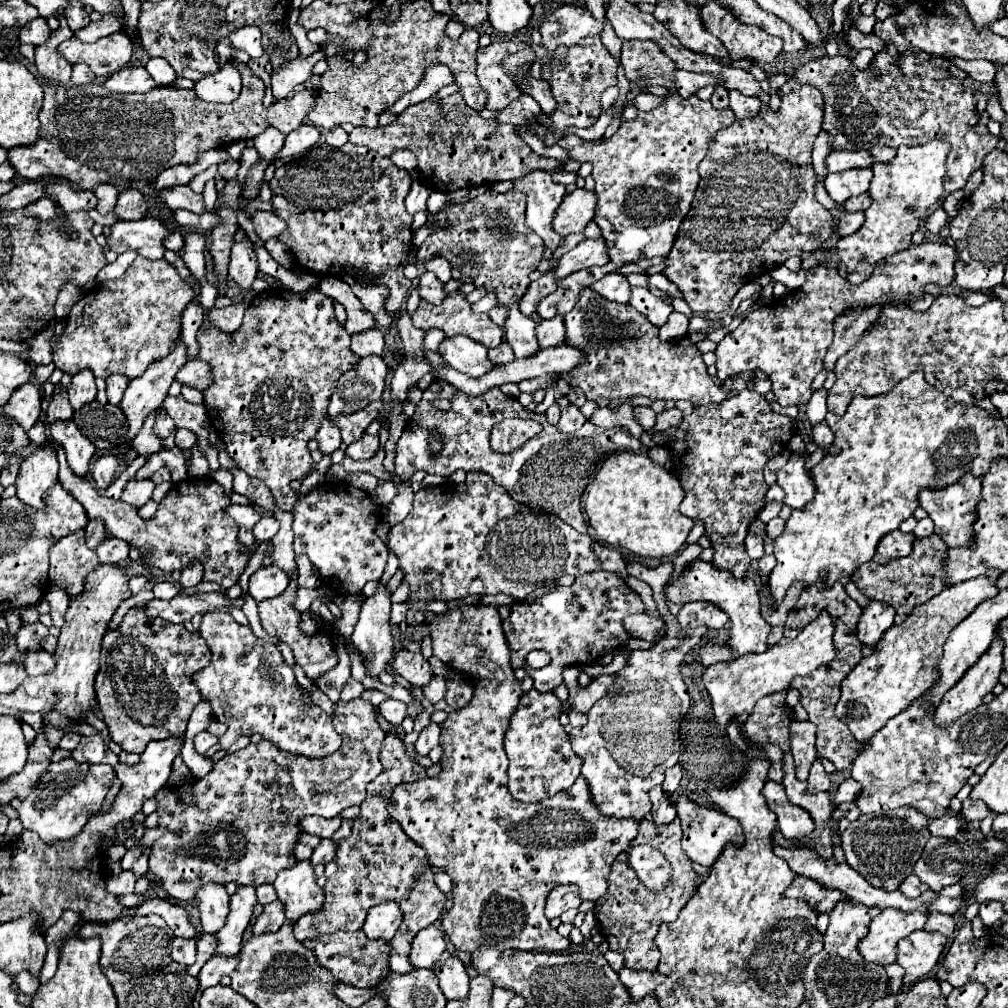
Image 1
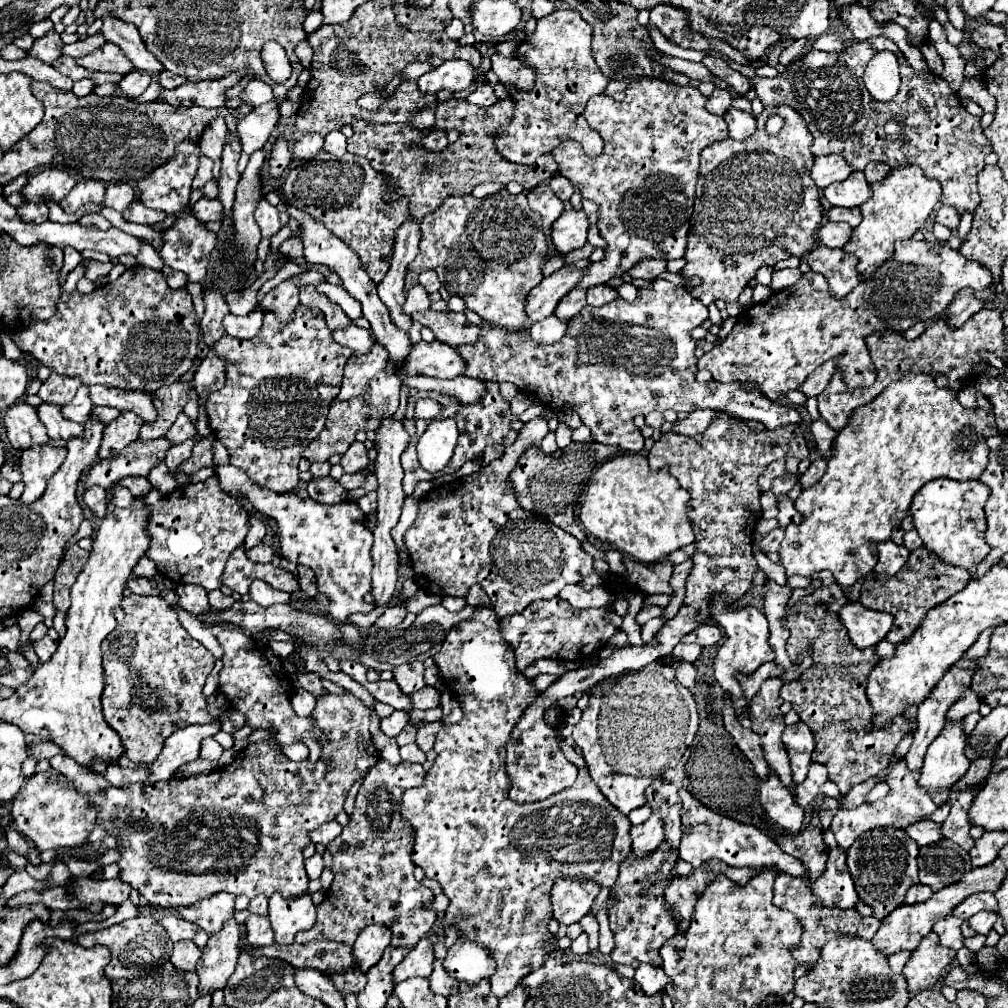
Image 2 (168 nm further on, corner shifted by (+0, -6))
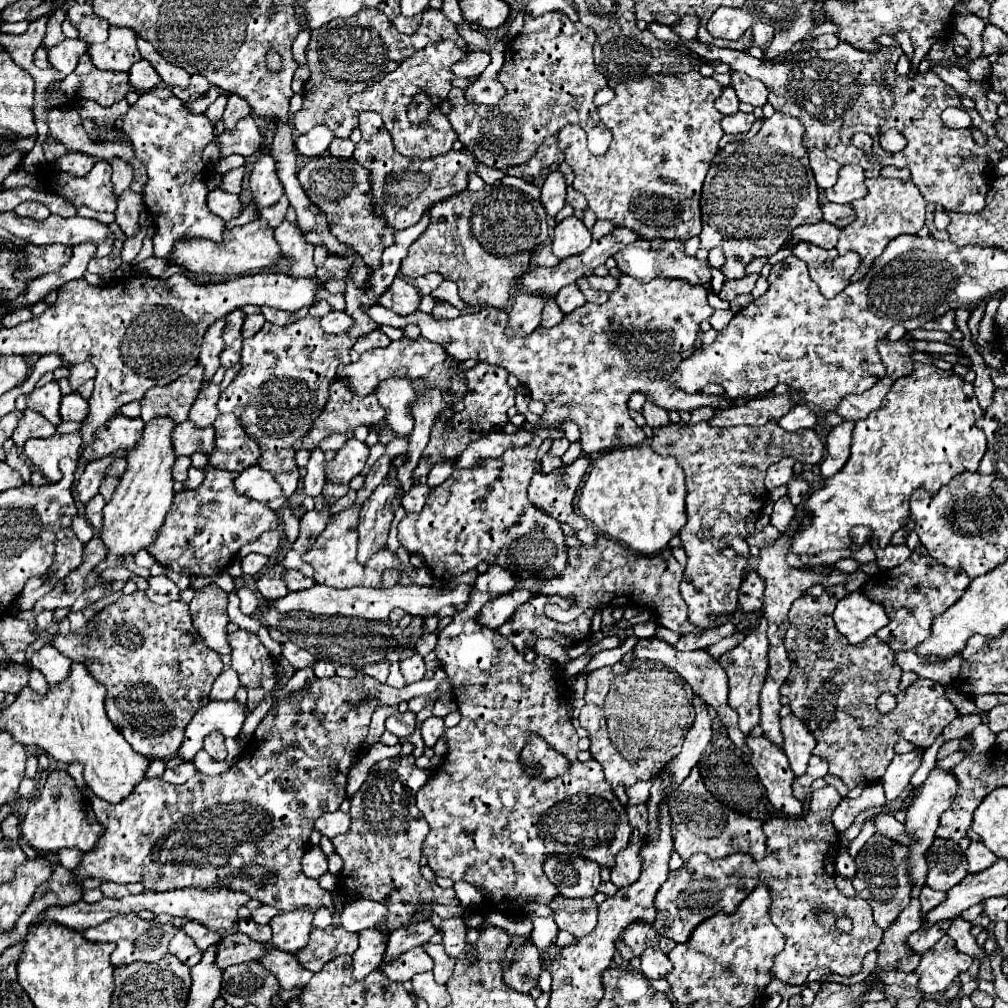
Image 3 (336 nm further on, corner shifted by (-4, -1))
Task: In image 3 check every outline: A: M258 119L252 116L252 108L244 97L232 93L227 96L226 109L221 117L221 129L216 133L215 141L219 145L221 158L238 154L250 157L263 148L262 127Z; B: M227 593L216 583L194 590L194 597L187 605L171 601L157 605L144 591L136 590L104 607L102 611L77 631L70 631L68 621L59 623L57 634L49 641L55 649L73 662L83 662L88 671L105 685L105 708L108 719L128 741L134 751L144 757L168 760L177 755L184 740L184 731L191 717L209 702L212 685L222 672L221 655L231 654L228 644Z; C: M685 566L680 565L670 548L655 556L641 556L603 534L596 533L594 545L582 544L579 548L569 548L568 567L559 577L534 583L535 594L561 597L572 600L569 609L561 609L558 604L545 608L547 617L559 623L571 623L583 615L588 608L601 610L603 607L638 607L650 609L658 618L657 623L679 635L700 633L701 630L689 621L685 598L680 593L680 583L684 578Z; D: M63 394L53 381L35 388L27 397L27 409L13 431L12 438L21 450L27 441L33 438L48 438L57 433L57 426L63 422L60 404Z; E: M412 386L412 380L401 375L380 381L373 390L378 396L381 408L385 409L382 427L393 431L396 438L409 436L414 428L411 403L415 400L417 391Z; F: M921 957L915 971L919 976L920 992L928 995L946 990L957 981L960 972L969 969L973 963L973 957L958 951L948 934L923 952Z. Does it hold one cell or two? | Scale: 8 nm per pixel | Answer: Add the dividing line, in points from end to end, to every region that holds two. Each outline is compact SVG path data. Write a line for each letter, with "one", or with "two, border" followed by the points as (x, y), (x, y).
A: two, border (251, 115), (244, 116), (230, 131), (221, 129)
B: two, border (189, 605), (188, 611), (193, 628), (200, 639), (220, 655)
C: one
D: two, border (27, 409), (35, 410), (56, 426)
E: one
F: one

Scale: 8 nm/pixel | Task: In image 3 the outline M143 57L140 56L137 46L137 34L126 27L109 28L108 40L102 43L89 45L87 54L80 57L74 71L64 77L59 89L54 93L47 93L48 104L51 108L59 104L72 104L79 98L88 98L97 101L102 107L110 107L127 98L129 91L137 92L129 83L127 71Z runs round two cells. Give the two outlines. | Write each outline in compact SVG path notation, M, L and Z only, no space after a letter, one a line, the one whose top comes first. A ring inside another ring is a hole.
M115 26L109 28L108 40L89 45L87 54L94 67L117 72L127 72L143 59L138 50L136 32Z
M88 54L80 57L74 71L64 77L59 87L54 93L45 95L50 109L59 104L72 104L79 98L97 101L108 108L127 98L129 91L137 92L129 83L127 72L98 69L91 64Z

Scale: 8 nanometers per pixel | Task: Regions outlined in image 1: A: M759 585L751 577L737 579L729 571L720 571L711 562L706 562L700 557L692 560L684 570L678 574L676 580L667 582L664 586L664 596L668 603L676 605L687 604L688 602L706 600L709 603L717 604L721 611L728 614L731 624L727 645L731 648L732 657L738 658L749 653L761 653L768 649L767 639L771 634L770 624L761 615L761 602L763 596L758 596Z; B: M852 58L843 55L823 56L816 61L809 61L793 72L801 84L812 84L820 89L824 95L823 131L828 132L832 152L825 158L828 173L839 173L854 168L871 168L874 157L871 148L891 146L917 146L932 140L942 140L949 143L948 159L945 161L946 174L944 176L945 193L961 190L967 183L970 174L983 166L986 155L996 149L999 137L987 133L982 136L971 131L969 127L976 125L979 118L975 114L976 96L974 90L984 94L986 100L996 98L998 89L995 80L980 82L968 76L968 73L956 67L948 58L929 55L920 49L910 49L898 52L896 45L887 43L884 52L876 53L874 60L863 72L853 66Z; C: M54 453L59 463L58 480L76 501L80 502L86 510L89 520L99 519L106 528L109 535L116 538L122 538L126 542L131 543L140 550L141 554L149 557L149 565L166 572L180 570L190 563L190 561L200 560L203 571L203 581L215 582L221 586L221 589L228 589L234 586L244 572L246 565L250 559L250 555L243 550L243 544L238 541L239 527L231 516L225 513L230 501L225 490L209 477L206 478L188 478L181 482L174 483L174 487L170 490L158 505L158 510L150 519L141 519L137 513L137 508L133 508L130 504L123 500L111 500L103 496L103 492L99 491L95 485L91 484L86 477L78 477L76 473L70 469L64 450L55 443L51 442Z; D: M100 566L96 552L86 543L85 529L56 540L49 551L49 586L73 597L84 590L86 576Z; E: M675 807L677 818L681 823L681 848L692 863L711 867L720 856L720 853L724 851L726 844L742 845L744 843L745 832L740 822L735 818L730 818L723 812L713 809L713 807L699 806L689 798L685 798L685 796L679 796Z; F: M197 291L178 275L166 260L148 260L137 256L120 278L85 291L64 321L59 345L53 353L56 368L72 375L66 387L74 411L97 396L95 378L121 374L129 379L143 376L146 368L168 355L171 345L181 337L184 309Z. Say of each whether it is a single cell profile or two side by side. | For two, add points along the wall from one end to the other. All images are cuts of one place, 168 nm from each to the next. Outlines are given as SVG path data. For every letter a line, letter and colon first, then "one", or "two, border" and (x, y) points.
A: one
B: two, border (832, 149), (868, 149), (870, 151)
C: one
D: one
E: one
F: two, border (72, 375), (83, 368), (88, 368), (95, 377)

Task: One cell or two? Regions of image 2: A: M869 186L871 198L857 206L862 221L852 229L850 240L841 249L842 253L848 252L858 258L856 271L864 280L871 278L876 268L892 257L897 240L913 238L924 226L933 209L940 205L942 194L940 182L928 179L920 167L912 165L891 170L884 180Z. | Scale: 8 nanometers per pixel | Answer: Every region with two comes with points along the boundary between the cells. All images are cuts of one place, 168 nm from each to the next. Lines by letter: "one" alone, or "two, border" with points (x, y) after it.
A: one

